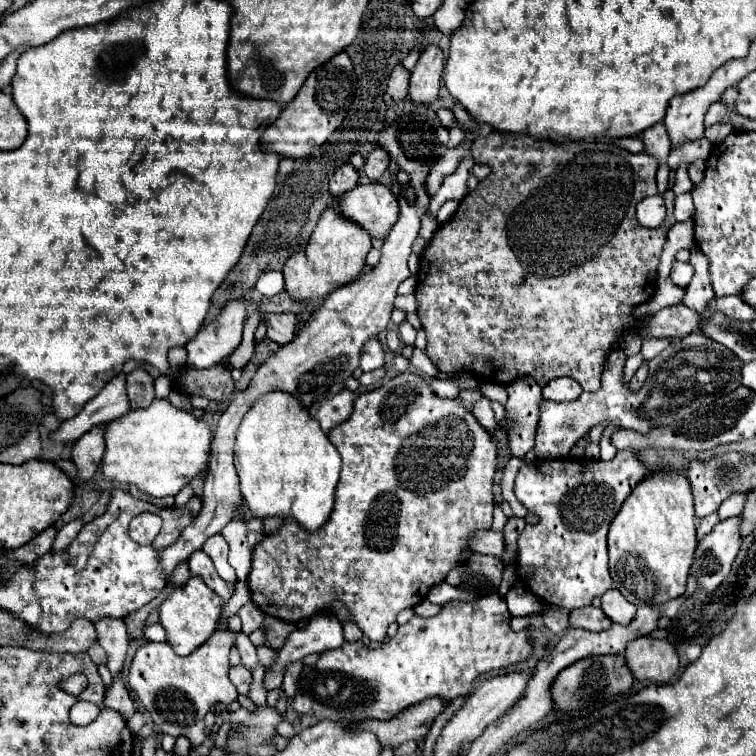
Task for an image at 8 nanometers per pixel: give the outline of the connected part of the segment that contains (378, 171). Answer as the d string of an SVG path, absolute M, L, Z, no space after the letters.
M374 147L374 151L368 155L364 163L364 173L372 181L378 181L378 177L388 169L388 165L390 165L390 155L382 147Z

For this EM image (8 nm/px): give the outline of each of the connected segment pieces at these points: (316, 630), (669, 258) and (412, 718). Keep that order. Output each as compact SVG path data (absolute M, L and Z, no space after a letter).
M316 615L308 621L304 629L296 629L286 639L284 647L278 651L278 665L266 673L264 685L266 689L280 687L280 675L284 671L284 663L292 659L302 659L310 653L324 653L330 649L338 649L344 643L342 625L334 615Z
M692 219L684 223L674 223L672 229L667 233L666 245L660 257L658 265L658 279L666 279L670 275L670 267L676 259L676 253L682 249L692 249L694 247L694 223Z
M440 697L426 699L424 703L412 705L404 709L402 713L394 715L392 719L368 719L358 723L358 727L372 729L380 737L380 745L390 745L398 747L404 741L416 739L422 741L426 739L434 719L446 709L446 701Z

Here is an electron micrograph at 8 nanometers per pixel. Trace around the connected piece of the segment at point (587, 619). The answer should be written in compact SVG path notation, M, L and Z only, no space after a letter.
M580 607L570 611L570 627L588 629L588 631L606 631L612 625L612 621L604 615L600 607Z

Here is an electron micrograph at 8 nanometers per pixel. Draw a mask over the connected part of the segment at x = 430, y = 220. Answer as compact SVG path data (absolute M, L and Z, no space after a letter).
M426 212L426 215L422 217L422 225L419 236L429 241L433 237L437 228L438 223L436 218L430 217L430 215L428 215L428 212Z

